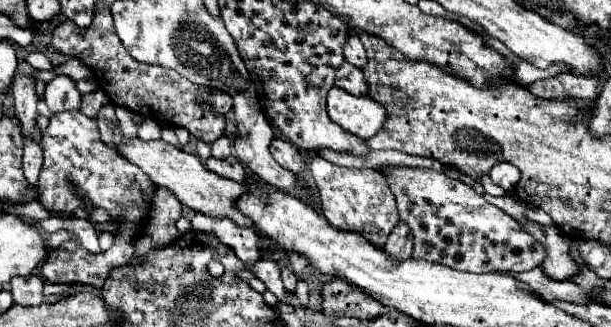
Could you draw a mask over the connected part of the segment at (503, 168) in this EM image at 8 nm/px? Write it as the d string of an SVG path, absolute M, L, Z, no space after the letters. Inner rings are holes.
M498 163L490 171L490 179L504 191L512 191L520 181L520 171L512 163Z

